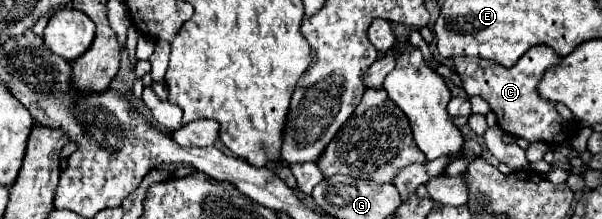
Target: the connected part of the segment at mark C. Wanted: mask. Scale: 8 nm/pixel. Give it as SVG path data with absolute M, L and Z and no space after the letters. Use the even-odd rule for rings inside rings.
M545 45L531 47L513 67L501 67L493 61L475 57L453 59L455 71L459 73L467 95L483 97L489 103L491 111L495 111L497 123L507 135L527 141L545 141L549 145L563 145L579 133L579 123L563 121L551 101L541 101L541 97L537 97L537 81L543 77L545 69L549 69L549 65L555 65L557 61L559 57L555 55L555 51Z

